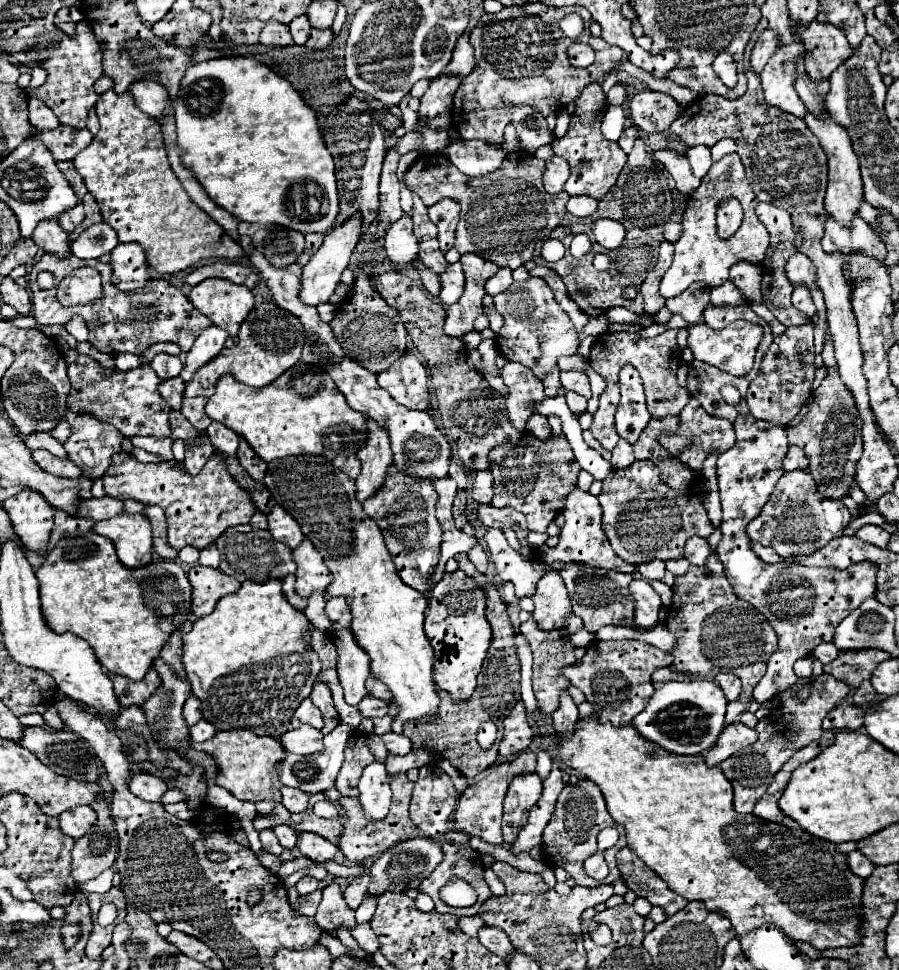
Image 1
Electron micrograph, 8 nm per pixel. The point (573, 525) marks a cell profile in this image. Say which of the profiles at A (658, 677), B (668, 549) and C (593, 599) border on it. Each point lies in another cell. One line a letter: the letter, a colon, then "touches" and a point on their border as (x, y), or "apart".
A: apart
B: touches (607, 536)
C: touches (593, 564)

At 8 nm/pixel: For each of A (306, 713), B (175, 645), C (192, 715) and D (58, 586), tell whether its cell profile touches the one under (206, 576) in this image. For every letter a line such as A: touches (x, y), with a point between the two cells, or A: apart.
A: apart
B: apart
C: apart
D: touches (191, 593)

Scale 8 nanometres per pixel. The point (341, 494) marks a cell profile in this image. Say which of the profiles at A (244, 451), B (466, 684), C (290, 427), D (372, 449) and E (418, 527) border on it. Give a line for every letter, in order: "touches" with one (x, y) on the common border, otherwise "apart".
A: touches (265, 471)
B: touches (429, 642)
C: touches (302, 454)
D: touches (355, 493)
E: touches (389, 554)

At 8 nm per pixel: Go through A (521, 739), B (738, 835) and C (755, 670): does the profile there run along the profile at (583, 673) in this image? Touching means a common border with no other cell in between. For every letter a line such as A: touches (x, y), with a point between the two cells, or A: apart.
A: apart
B: touches (609, 722)
C: touches (671, 657)

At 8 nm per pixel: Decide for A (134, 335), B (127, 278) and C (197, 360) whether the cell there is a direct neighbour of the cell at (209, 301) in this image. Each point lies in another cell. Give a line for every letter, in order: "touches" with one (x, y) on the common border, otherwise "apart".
A: touches (198, 309)
B: apart
C: touches (222, 329)

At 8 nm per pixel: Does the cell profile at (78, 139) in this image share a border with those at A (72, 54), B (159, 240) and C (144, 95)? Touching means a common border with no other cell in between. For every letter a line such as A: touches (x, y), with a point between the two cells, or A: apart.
A: touches (72, 126)
B: touches (83, 148)
C: apart

